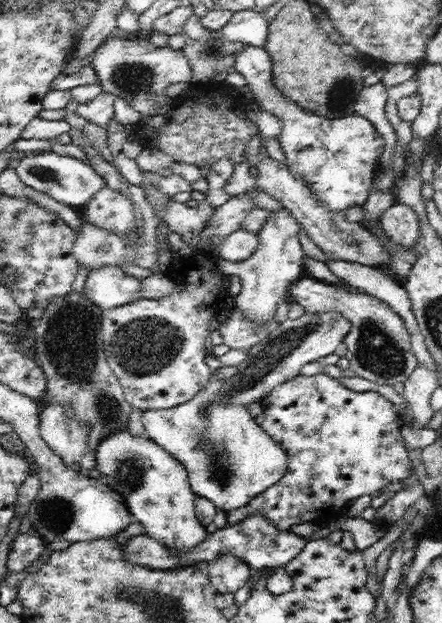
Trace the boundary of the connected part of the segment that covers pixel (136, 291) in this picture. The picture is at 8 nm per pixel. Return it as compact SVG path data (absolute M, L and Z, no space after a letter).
M101 268L87 280L87 298L99 308L119 308L142 302L142 280L117 268Z

